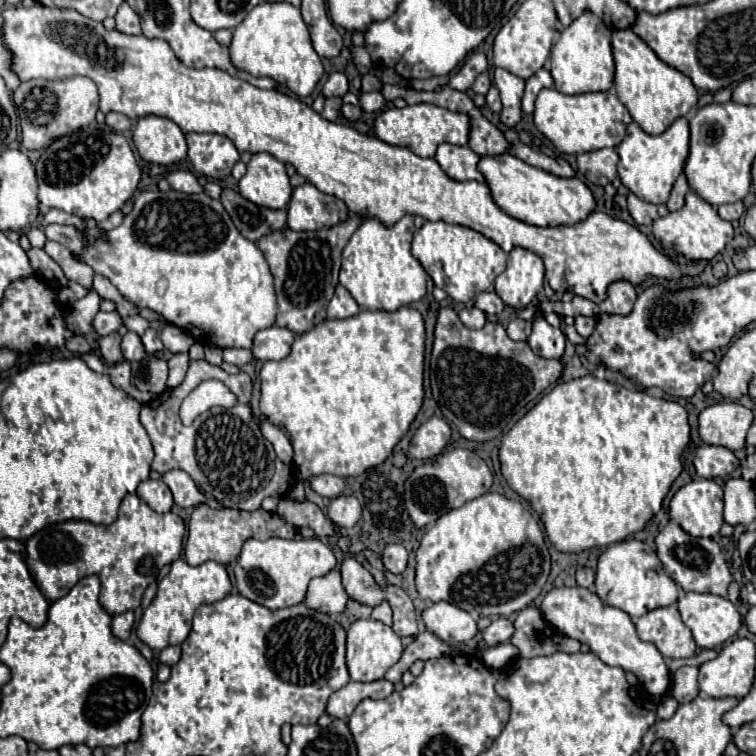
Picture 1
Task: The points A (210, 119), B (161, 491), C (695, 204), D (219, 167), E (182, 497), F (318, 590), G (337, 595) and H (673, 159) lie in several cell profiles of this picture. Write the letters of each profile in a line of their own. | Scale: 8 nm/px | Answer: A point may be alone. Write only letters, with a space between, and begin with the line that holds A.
A
B
C
D
E
F G
H

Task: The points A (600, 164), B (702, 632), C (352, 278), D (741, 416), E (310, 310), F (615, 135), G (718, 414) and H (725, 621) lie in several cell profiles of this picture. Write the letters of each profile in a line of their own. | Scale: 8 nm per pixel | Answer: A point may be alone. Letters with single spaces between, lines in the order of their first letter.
A
B H
C
D G
E
F

